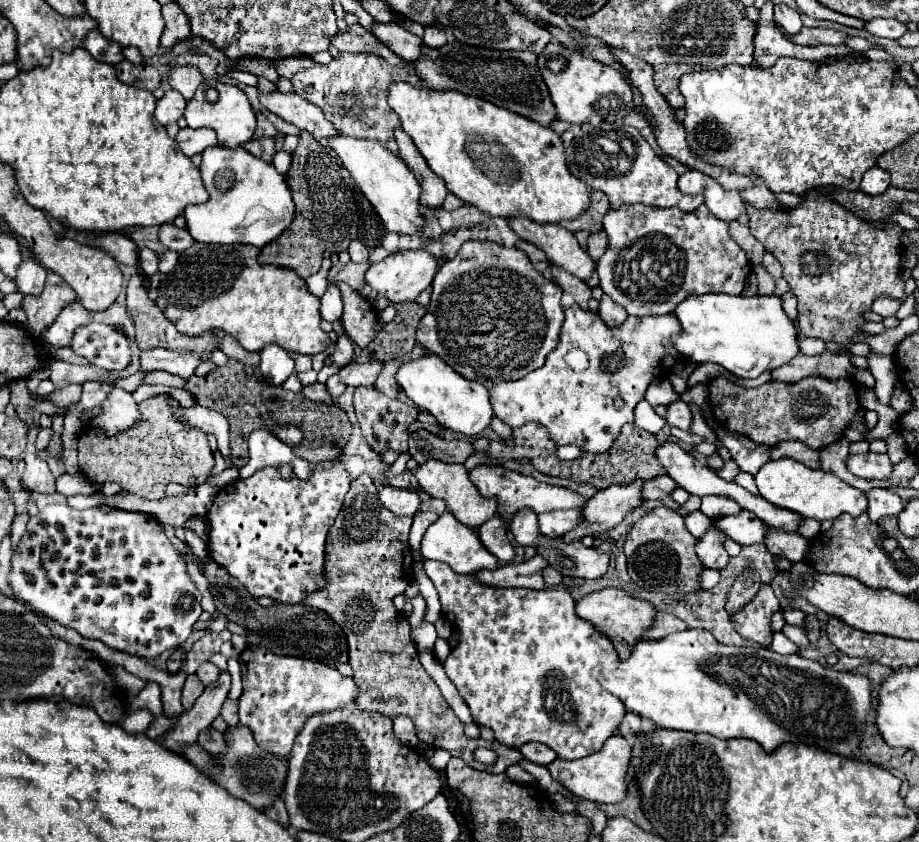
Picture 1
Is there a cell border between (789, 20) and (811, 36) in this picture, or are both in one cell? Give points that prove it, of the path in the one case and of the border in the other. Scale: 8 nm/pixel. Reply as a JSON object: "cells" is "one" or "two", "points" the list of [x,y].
{"cells":"two","points":[[780,28],[783,28],[787,33],[790,33],[791,35],[796,35],[797,33],[799,33],[799,31],[801,31],[801,29],[804,26]]}

